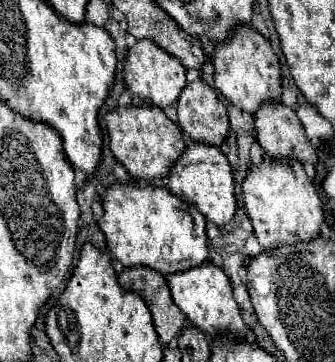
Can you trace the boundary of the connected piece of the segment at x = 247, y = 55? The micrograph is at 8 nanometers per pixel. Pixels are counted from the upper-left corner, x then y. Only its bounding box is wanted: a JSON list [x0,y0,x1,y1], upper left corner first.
[211,27,283,115]

